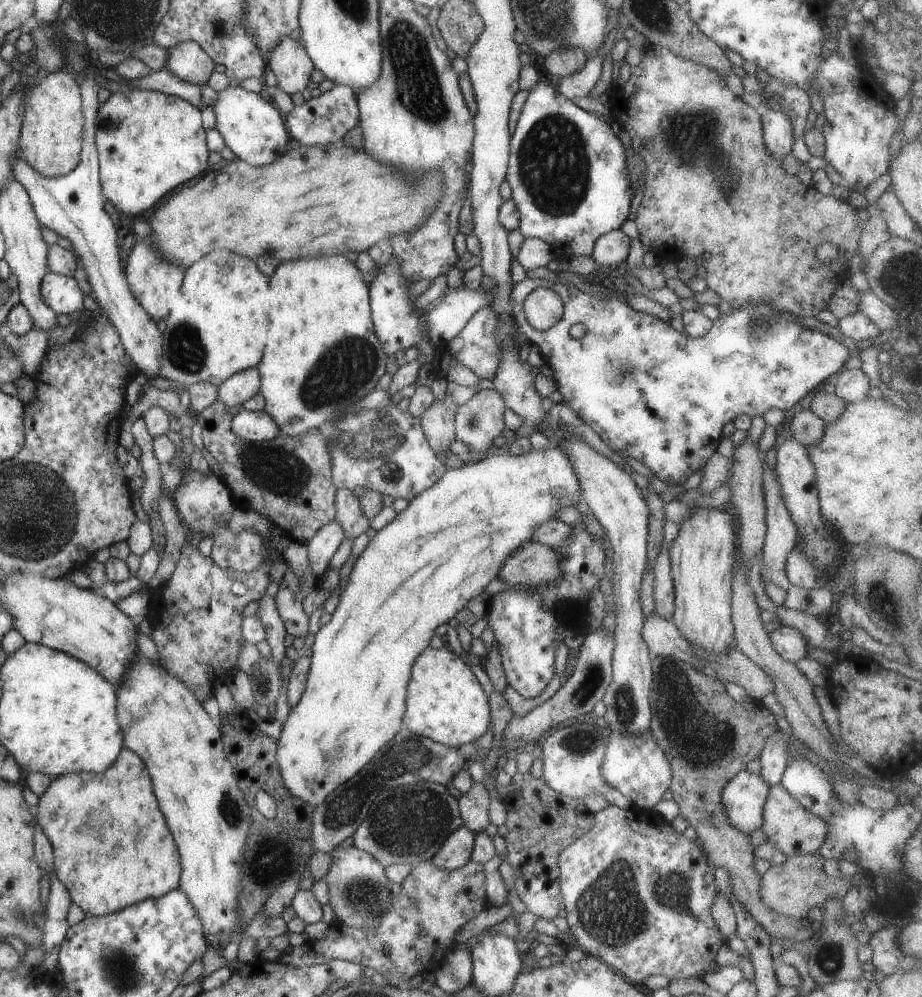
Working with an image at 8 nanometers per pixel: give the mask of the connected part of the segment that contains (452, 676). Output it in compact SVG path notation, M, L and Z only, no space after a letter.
M429 647L416 658L411 682L407 687L405 704L403 727L417 735L428 737L450 747L475 743L490 728L491 707L489 698L474 676L474 672L450 648L443 647L435 650Z

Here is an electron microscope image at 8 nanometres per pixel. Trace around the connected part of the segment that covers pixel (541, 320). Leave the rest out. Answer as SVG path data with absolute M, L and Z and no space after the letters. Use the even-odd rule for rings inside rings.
M536 288L525 301L528 323L538 331L556 325L563 316L563 303L560 296L551 289Z

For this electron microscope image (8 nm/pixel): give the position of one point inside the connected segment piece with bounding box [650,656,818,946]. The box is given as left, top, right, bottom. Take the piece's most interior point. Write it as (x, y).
(707, 738)

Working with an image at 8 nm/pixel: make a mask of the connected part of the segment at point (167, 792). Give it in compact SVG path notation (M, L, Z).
M139 656L134 660L126 678L123 680L123 684L118 687L117 690L117 718L120 726L122 726L122 732L124 732L124 746L130 748L132 752L136 752L144 762L146 762L146 768L152 776L152 784L154 784L154 794L160 802L160 810L162 814L166 816L166 822L170 826L170 832L176 840L176 846L180 850L181 860L181 878L179 881L179 890L188 898L188 901L192 904L196 915L200 918L202 924L202 931L204 937L210 940L209 946L215 949L215 952L222 956L224 948L233 940L240 941L242 934L246 928L243 926L243 922L240 921L240 906L239 895L242 889L242 876L243 870L243 851L247 844L247 839L252 834L253 816L250 802L246 798L246 794L238 788L238 782L234 777L234 768L232 764L227 760L226 754L224 754L224 748L222 743L222 736L219 730L219 725L212 721L212 718L208 715L208 712L204 710L203 704L200 703L196 696L183 684L180 680L171 676L162 666L152 665L147 661L142 661Z

